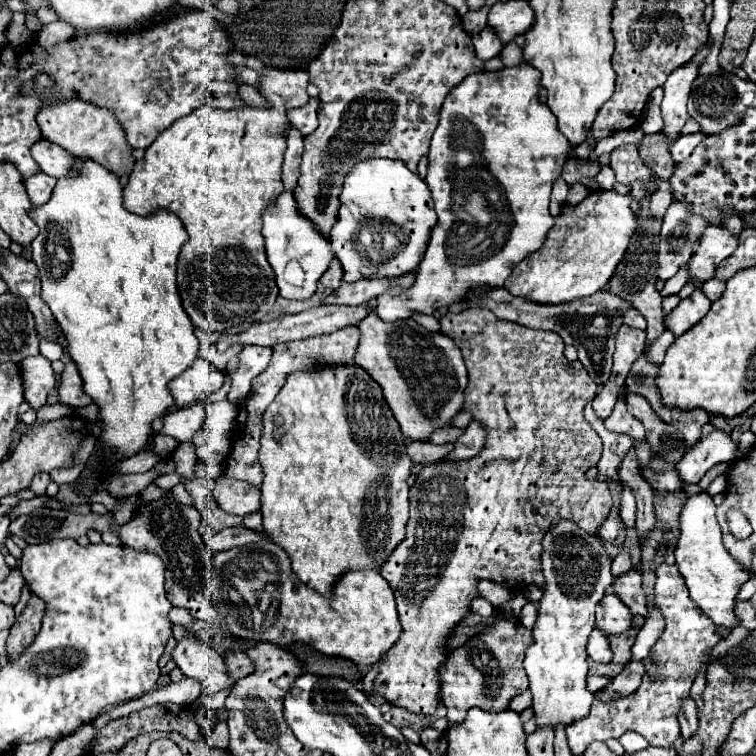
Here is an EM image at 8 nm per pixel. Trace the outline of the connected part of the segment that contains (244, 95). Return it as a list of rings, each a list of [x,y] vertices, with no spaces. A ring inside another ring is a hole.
[[[239,83],[239,91],[237,91],[239,99],[243,99],[243,103],[247,105],[255,105],[255,107],[263,107],[263,99],[259,95],[259,91],[251,85],[245,85],[245,83]]]

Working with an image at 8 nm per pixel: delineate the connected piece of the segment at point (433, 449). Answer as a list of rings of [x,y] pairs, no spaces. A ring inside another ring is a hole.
[[[409,441],[407,443],[407,455],[411,459],[411,463],[421,463],[427,465],[431,461],[439,461],[441,457],[445,457],[451,451],[453,443],[445,443],[445,445],[431,445],[427,443],[417,443],[417,441]]]

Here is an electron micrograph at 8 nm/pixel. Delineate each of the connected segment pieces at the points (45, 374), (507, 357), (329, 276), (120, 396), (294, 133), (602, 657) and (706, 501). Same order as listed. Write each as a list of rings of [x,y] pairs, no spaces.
[[[39,353],[31,359],[19,361],[19,367],[21,367],[23,387],[25,387],[25,401],[33,409],[43,407],[47,403],[49,391],[55,391],[57,387],[57,379],[51,369],[51,361]]]
[[[461,311],[461,313],[445,313],[441,317],[441,333],[447,335],[449,339],[453,339],[457,343],[457,347],[463,353],[467,371],[469,371],[469,383],[465,389],[465,403],[463,403],[463,411],[473,415],[473,421],[479,421],[487,433],[485,439],[485,447],[481,449],[479,455],[475,455],[473,459],[467,461],[443,461],[443,463],[433,463],[427,465],[425,471],[421,471],[417,475],[415,485],[409,491],[409,503],[411,503],[411,511],[409,511],[409,523],[407,523],[407,533],[405,539],[393,549],[393,553],[389,555],[389,559],[385,559],[385,563],[381,565],[379,573],[383,575],[383,579],[389,581],[393,593],[395,593],[395,601],[397,601],[397,611],[399,611],[399,619],[403,625],[403,633],[397,639],[397,643],[389,649],[387,659],[383,661],[379,675],[375,679],[375,689],[389,701],[401,707],[407,707],[409,711],[415,713],[427,713],[433,715],[435,707],[439,703],[439,665],[445,661],[447,649],[445,649],[445,639],[451,633],[451,629],[469,615],[469,603],[473,597],[477,597],[477,579],[493,579],[501,585],[505,585],[511,591],[523,591],[527,585],[535,583],[537,587],[543,587],[543,573],[541,573],[541,539],[543,533],[547,533],[547,529],[557,523],[557,515],[559,517],[569,517],[573,521],[579,523],[579,527],[587,533],[597,533],[599,527],[603,525],[603,521],[607,519],[609,511],[611,511],[611,493],[607,483],[599,483],[597,485],[589,485],[589,481],[585,479],[585,471],[593,465],[597,465],[599,457],[601,457],[601,439],[599,435],[591,429],[591,425],[583,419],[583,407],[587,405],[589,399],[595,397],[595,381],[591,379],[591,375],[587,373],[587,369],[579,363],[573,361],[569,363],[563,355],[563,339],[555,333],[555,331],[537,331],[537,329],[529,329],[529,327],[521,327],[517,323],[509,323],[509,321],[501,321],[497,319],[491,311]]]
[[[333,259],[333,263],[329,265],[329,269],[325,271],[323,275],[323,285],[329,287],[329,289],[337,289],[341,285],[341,279],[343,279],[343,269],[341,269],[341,263],[337,259]]]
[[[73,157],[71,173],[61,177],[61,179],[57,179],[57,185],[53,189],[51,199],[47,203],[43,203],[41,207],[31,207],[29,215],[39,225],[39,235],[31,243],[31,251],[33,251],[31,259],[39,267],[41,297],[51,307],[55,321],[61,325],[61,329],[65,333],[65,347],[67,347],[71,359],[77,363],[77,367],[81,371],[85,393],[91,395],[93,403],[99,405],[99,415],[101,415],[101,421],[105,423],[103,445],[107,445],[111,451],[117,453],[117,459],[111,459],[111,461],[105,463],[113,471],[113,463],[117,463],[119,459],[135,455],[137,451],[141,451],[149,443],[149,437],[153,433],[153,429],[151,429],[153,419],[163,417],[165,411],[173,405],[173,397],[171,397],[171,393],[167,389],[167,383],[173,377],[177,377],[179,373],[183,373],[189,365],[193,365],[193,361],[197,357],[197,351],[199,351],[199,343],[197,343],[197,339],[193,335],[193,323],[185,315],[185,309],[181,305],[181,297],[179,297],[179,291],[177,291],[177,257],[179,257],[181,245],[187,241],[187,231],[185,231],[181,219],[173,217],[165,209],[157,209],[157,211],[153,211],[149,215],[135,215],[135,213],[127,211],[125,205],[123,205],[121,177],[105,171],[105,167],[101,167],[99,163],[89,163],[89,159],[77,159],[77,157]]]
[[[291,127],[287,131],[287,151],[285,151],[285,161],[283,161],[283,185],[289,191],[297,187],[301,155],[303,155],[303,135],[295,127]]]
[[[593,631],[589,635],[589,643],[587,643],[587,655],[589,659],[593,659],[595,663],[609,663],[611,661],[611,649],[609,649],[609,641],[605,639],[605,635],[601,631]]]
[[[705,491],[687,497],[683,503],[679,515],[679,541],[675,547],[675,559],[695,605],[707,617],[711,617],[715,625],[723,625],[729,629],[737,627],[739,621],[733,613],[735,595],[739,587],[749,579],[749,571],[741,569],[741,565],[737,565],[729,551],[723,547],[721,529],[715,519],[715,503],[713,497]]]

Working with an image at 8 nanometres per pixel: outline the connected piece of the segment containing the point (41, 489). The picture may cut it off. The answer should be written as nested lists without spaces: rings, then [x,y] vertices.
[[[37,473],[29,485],[29,489],[35,493],[35,495],[45,495],[47,491],[47,485],[51,483],[51,477],[49,473]]]

